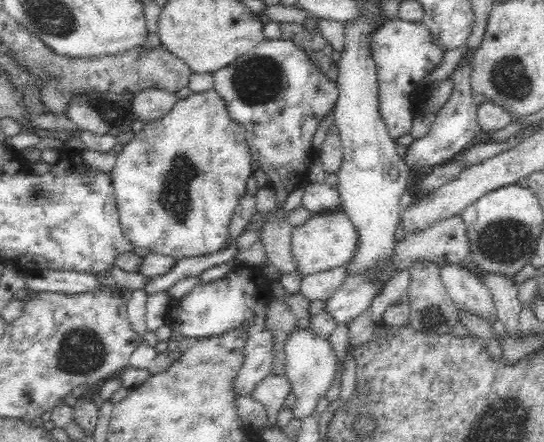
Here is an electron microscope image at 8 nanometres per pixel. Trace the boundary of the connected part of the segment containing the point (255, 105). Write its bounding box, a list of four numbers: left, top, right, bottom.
[212,38,337,209]

